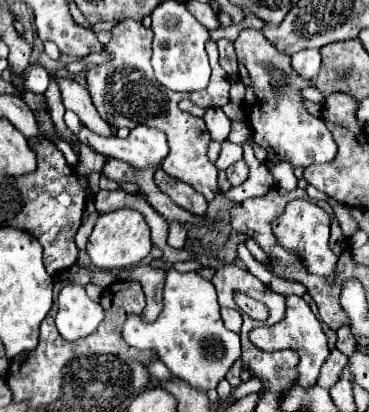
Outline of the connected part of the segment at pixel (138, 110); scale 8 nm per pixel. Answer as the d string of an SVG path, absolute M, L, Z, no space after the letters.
M124 19L112 29L112 41L106 45L106 51L114 55L114 59L106 65L92 67L88 71L88 91L94 101L94 107L100 109L100 115L110 125L116 123L116 111L118 111L118 125L124 125L132 129L138 123L146 123L152 127L158 127L166 133L170 151L163 161L162 169L172 175L174 179L180 179L188 183L192 189L202 193L206 201L212 201L218 193L218 173L214 163L208 161L208 129L202 119L192 117L190 113L184 113L178 109L178 101L188 97L198 107L222 107L230 101L228 89L230 79L228 73L218 63L218 47L214 41L206 43L206 53L211 64L212 74L210 83L202 91L188 91L188 93L176 93L160 85L154 77L154 69L150 65L152 57L152 29L144 27L140 21Z

